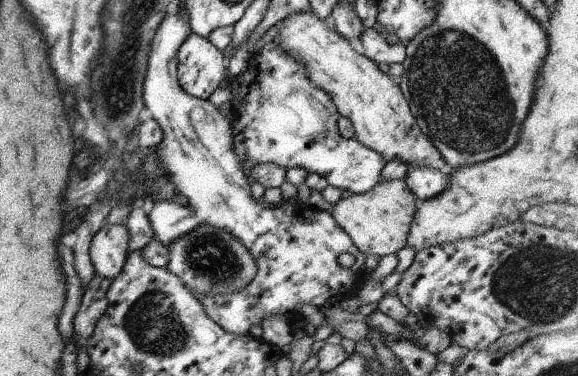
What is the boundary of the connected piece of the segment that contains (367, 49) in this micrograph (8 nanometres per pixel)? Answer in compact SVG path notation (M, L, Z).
M363 27L359 35L360 45L364 49L364 56L371 59L376 65L378 63L402 63L405 58L405 47L402 43L397 42L389 45L385 40L385 35L374 32L374 27Z

